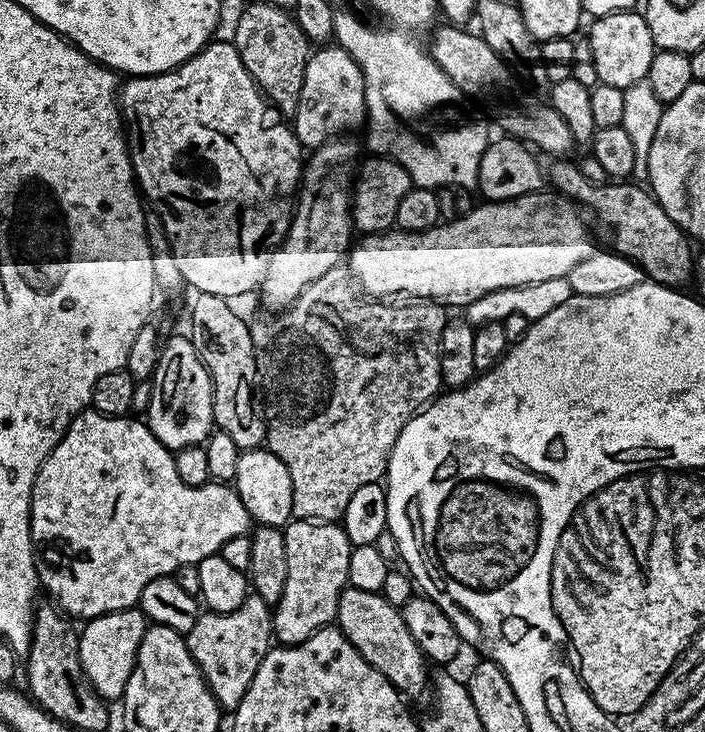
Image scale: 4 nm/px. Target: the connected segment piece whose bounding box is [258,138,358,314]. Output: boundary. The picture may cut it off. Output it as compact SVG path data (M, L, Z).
M351 139L328 140L321 148L315 149L307 157L302 169L298 195L294 200L292 223L289 224L288 233L284 235L284 241L279 248L269 255L268 269L263 280L260 281L258 289L259 295L264 295L264 304L268 307L265 309L269 313L275 314L289 308L302 292L314 282L314 278L322 278L322 274L326 274L326 270L341 267L342 261L353 247L354 225L350 211L350 189L354 183L354 173L358 168L358 159L356 160L355 146L348 140Z

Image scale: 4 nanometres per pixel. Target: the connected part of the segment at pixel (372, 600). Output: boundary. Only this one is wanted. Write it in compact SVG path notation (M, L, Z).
M351 586L344 588L338 600L334 624L342 634L346 634L354 650L358 650L358 654L362 654L362 658L366 658L366 662L370 662L370 666L382 673L405 697L420 696L427 688L429 691L429 661L424 659L410 630L406 630L400 609L390 606L384 595Z

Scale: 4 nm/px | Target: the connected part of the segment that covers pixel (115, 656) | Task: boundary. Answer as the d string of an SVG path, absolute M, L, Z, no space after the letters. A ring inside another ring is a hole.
M136 606L96 616L83 625L80 632L82 670L94 686L94 690L106 702L119 701L123 697L126 682L136 665L142 634L148 627L150 627L149 621Z

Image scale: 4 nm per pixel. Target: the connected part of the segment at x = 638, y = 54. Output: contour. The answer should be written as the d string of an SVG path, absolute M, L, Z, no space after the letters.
M639 11L615 12L597 16L591 21L592 29L586 33L590 50L594 54L596 79L601 84L626 89L647 81L652 56L658 51L652 43L650 26Z

